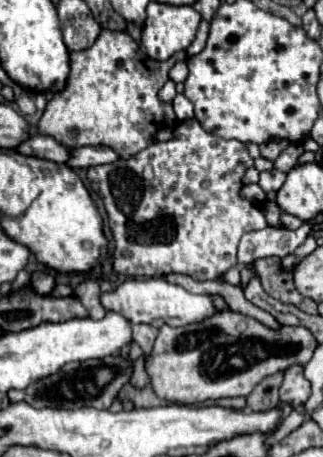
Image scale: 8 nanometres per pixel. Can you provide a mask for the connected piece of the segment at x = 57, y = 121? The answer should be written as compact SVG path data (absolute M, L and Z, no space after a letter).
M102 30L90 48L80 52L70 52L70 74L66 86L50 94L46 110L38 122L38 134L58 138L58 142L70 142L70 146L78 146L78 148L98 146L98 144L114 146L120 158L132 158L146 146L154 144L154 134L160 128L174 128L178 122L174 118L172 106L162 104L158 100L158 90L168 82L168 70L180 60L186 60L186 52L178 52L174 54L174 58L166 62L150 60L146 52L128 34Z

